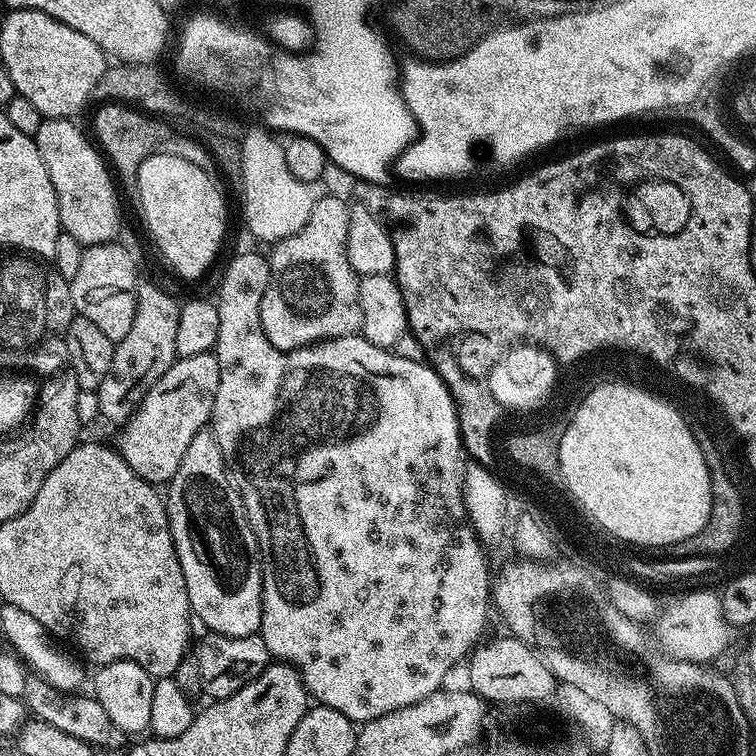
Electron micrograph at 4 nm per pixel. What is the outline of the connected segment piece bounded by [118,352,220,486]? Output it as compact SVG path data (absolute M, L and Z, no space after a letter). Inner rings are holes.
M212 352L206 354L194 354L193 356L182 356L176 363L150 386L144 403L138 411L132 415L127 424L123 425L118 443L118 451L124 460L143 480L153 486L167 485L174 478L178 466L182 466L182 457L185 456L194 434L205 431L209 427L214 410L214 398L218 394L218 382L220 381L220 367L218 358Z

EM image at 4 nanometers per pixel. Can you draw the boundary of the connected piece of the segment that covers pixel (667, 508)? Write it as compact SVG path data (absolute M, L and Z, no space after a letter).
M603 382L581 401L568 424L563 447L566 482L571 484L572 490L587 505L587 508L591 509L604 525L607 525L609 533L614 534L617 541L638 540L649 544L651 548L664 548L667 544L677 544L686 538L694 538L694 534L698 534L698 530L702 530L702 526L706 526L706 522L710 518L712 479L708 473L706 458L702 458L702 450L698 444L693 444L692 438L689 436L689 429L690 426L684 420L683 411L675 403L653 394L647 387L637 386L632 382Z

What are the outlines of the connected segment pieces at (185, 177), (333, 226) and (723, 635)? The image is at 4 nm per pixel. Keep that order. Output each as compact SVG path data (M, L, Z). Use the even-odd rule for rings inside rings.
M163 150L147 156L136 175L134 192L140 195L144 224L165 262L188 280L198 279L215 262L228 224L224 196L212 178L186 158L174 158Z
M325 194L314 206L306 226L285 240L275 241L273 252L268 256L268 285L260 303L260 321L266 338L283 352L306 348L322 340L339 336L351 336L360 332L362 306L358 302L360 281L350 266L346 250L346 234L350 230L350 204L342 198Z
M688 592L681 600L667 605L658 620L658 636L668 652L679 660L690 660L694 664L707 665L716 662L732 640L733 625L729 624L719 595L712 592Z

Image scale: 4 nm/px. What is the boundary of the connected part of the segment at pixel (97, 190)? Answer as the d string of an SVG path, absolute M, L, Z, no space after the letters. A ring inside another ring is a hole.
M68 118L41 119L34 139L42 154L42 162L46 162L50 182L54 182L61 229L85 246L106 244L115 237L112 235L120 224L120 208L116 205L117 185L97 145L89 137L88 141L80 133L79 126L72 123L76 122Z

